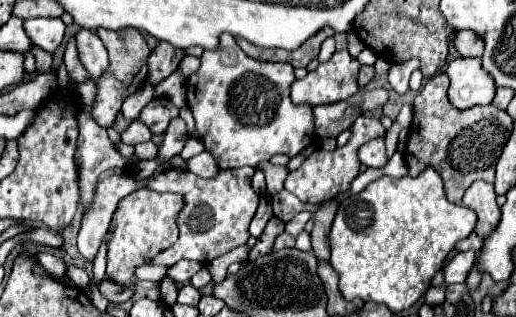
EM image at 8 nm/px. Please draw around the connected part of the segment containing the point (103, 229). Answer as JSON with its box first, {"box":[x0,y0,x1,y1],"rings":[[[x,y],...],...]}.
{"box":[78,175,152,261],"rings":[[[110,175],[96,185],[96,197],[94,197],[92,209],[82,217],[82,225],[78,233],[78,251],[84,259],[88,261],[96,259],[102,239],[108,233],[110,219],[118,205],[118,199],[126,197],[130,191],[136,191],[136,187],[146,187],[150,179],[152,177],[136,181],[132,177]]]}

